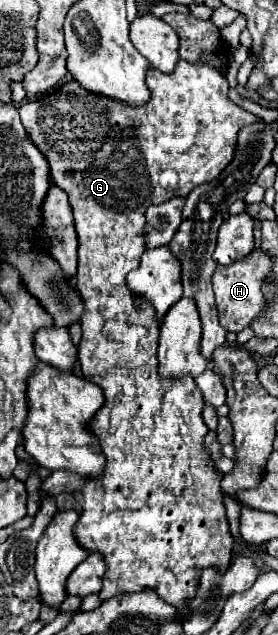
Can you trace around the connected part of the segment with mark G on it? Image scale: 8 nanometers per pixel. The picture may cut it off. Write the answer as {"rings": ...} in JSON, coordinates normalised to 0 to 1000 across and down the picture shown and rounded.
{"rings":[[[662,93],[640,96],[626,115],[583,115],[568,109],[532,109],[532,118],[525,118],[525,134],[547,146],[547,156],[532,159],[532,165],[518,169],[496,169],[496,172],[475,172],[446,162],[424,162],[424,159],[403,159],[388,153],[360,153],[345,146],[324,146],[309,140],[295,140],[281,131],[266,128],[245,128],[223,134],[223,140],[209,140],[201,146],[173,146],[158,153],[144,153],[144,159],[108,159],[108,162],[86,162],[72,169],[72,184],[79,184],[79,197],[108,206],[129,231],[173,247],[173,257],[180,257],[180,276],[187,276],[187,285],[230,298],[245,304],[245,313],[252,313],[252,326],[259,326],[259,335],[266,335],[266,354],[273,354],[273,364],[281,364],[281,430],[273,430],[273,443],[281,443],[281,458],[288,458],[288,468],[302,474],[302,493],[288,499],[288,512],[295,512],[295,537],[281,543],[281,565],[288,565],[288,575],[295,575],[295,591],[360,606],[367,616],[374,616],[374,638],[367,644],[331,657],[331,663],[317,666],[331,676],[331,682],[353,688],[360,694],[360,707],[381,720],[381,732],[374,732],[374,745],[367,751],[353,754],[317,754],[317,751],[273,751],[273,745],[245,745],[245,742],[194,742],[158,761],[147,764],[147,789],[158,783],[187,780],[201,783],[223,775],[266,776],[281,780],[281,789],[295,795],[295,811],[266,830],[266,849],[281,858],[295,858],[309,868],[324,871],[360,871],[381,883],[381,906],[374,906],[374,918],[367,918],[367,931],[360,931],[360,943],[381,946],[396,940],[410,940],[417,934],[504,934],[504,931],[525,931],[525,928],[554,928],[561,937],[576,943],[590,943],[597,950],[626,953],[647,965],[662,959],[662,946],[683,946],[698,937],[705,937],[705,928],[719,921],[719,899],[741,896],[741,893],[777,893],[784,899],[806,902],[806,896],[827,890],[827,877],[835,877],[835,858],[842,858],[842,849],[820,836],[820,820],[813,820],[813,802],[806,802],[806,792],[799,792],[799,773],[791,773],[791,745],[763,739],[763,732],[748,729],[755,720],[748,713],[734,710],[734,685],[748,682],[748,672],[734,669],[719,650],[734,644],[727,631],[719,631],[719,616],[705,613],[705,603],[691,594],[655,594],[655,597],[590,597],[568,591],[568,569],[561,569],[561,543],[568,543],[568,506],[554,499],[554,490],[532,477],[511,480],[511,487],[489,487],[482,483],[482,468],[453,449],[453,433],[504,414],[504,402],[518,398],[525,386],[518,386],[518,335],[532,329],[532,323],[554,323],[554,320],[590,320],[619,310],[669,310],[698,294],[727,291],[727,288],[748,288],[763,282],[777,282],[806,266],[813,260],[835,254],[842,247],[842,235],[849,235],[849,209],[921,191],[928,184],[892,178],[885,172],[871,172],[863,165],[835,162],[827,153],[820,153],[820,128],[806,121],[806,115],[791,115],[784,109],[741,102],[741,99],[676,99]]]}

